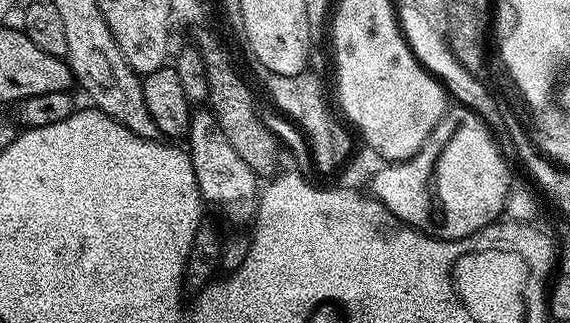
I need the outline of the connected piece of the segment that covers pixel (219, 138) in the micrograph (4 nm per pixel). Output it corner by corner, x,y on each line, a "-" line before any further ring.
201,107
190,116
188,141
187,152
191,167
195,167
195,179
202,202
206,206
218,205
229,221
252,222
255,217
255,202
259,197
259,178
251,171
251,167
247,167
247,163
243,163
243,155
231,147
231,139
223,135
223,127
219,127
212,109

